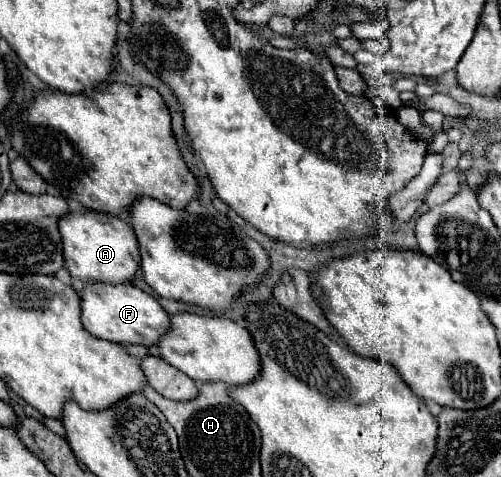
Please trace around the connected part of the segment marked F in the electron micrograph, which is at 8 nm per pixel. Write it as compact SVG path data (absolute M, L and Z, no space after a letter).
M93 283L87 285L81 295L81 321L89 333L101 337L111 343L129 343L129 345L157 345L163 335L171 329L169 313L159 305L155 297L141 291L135 285L107 285L107 283Z

